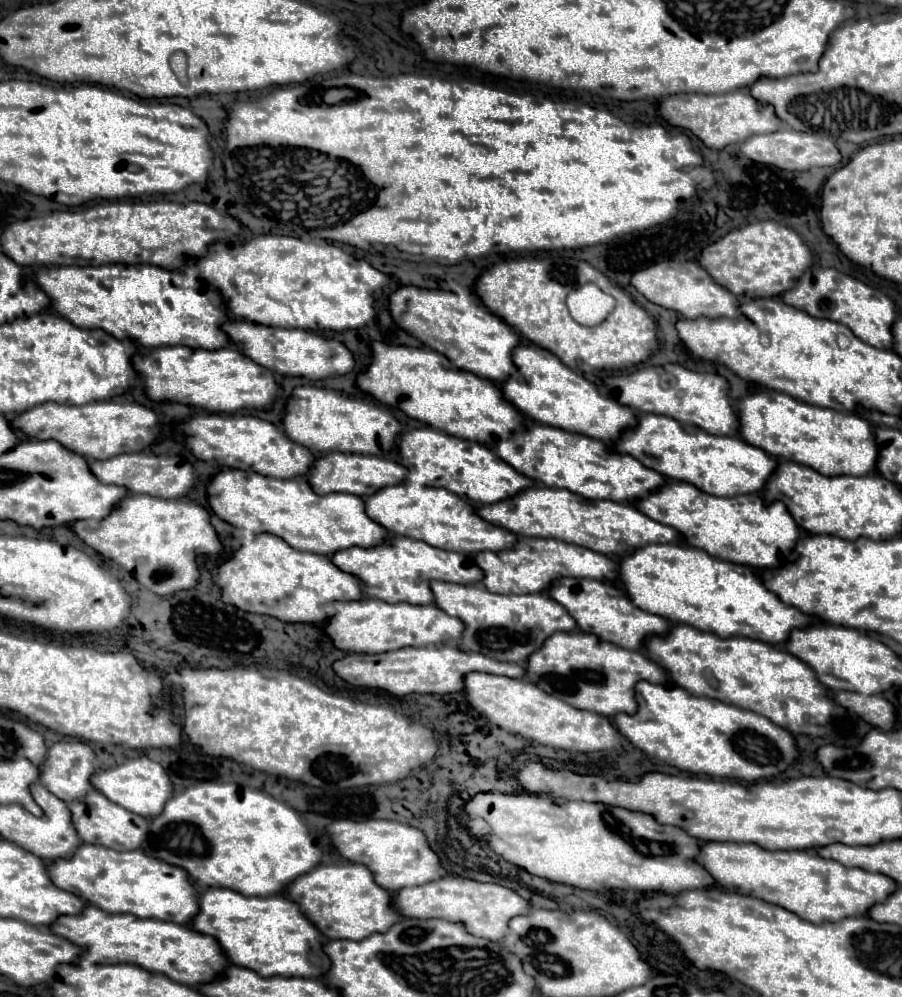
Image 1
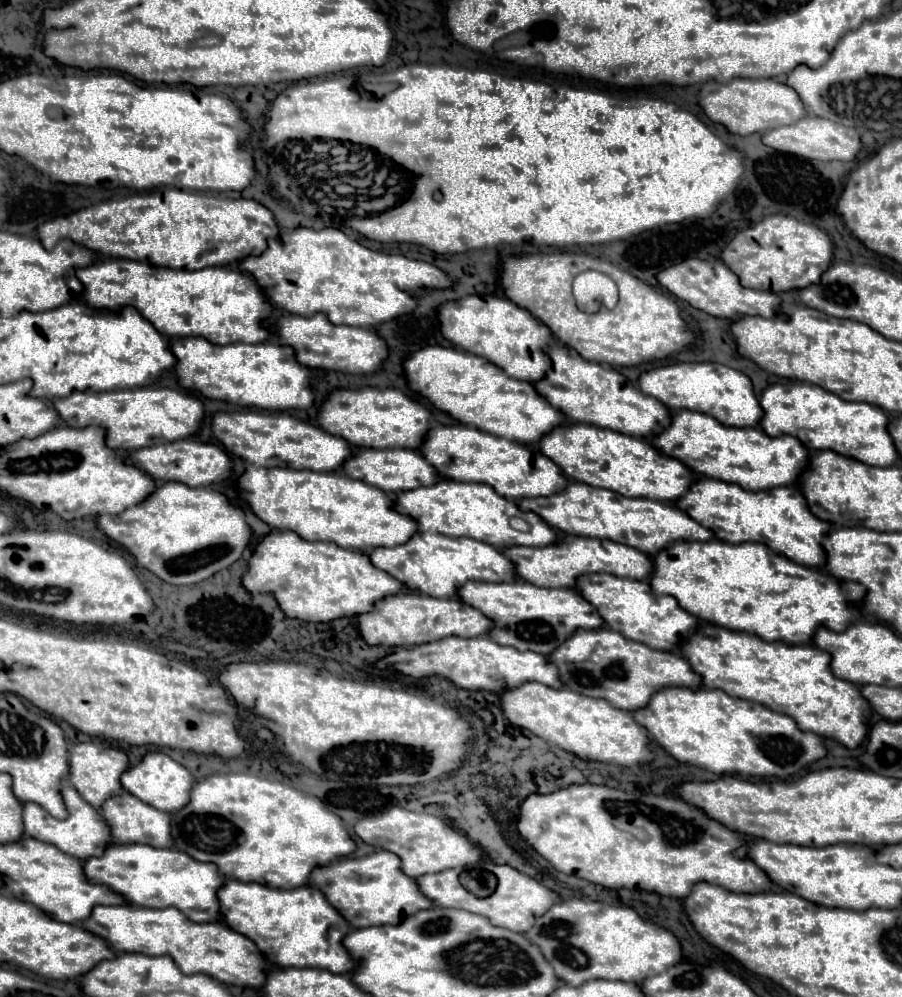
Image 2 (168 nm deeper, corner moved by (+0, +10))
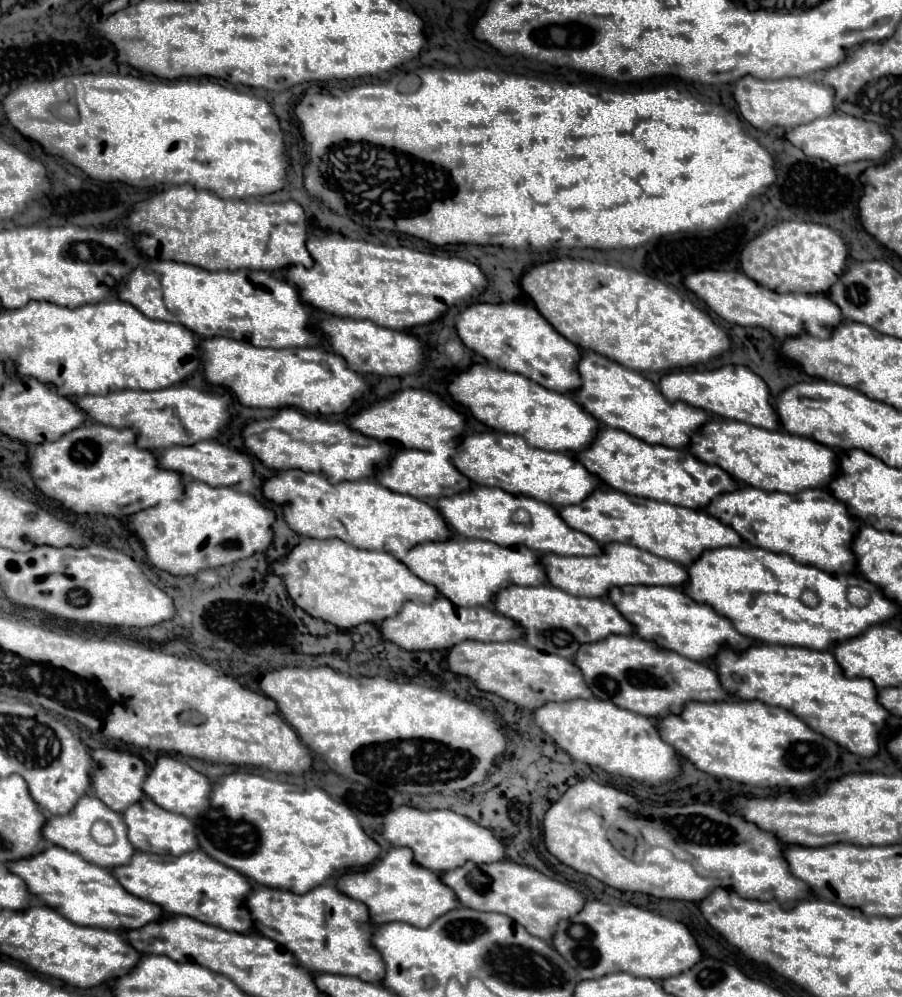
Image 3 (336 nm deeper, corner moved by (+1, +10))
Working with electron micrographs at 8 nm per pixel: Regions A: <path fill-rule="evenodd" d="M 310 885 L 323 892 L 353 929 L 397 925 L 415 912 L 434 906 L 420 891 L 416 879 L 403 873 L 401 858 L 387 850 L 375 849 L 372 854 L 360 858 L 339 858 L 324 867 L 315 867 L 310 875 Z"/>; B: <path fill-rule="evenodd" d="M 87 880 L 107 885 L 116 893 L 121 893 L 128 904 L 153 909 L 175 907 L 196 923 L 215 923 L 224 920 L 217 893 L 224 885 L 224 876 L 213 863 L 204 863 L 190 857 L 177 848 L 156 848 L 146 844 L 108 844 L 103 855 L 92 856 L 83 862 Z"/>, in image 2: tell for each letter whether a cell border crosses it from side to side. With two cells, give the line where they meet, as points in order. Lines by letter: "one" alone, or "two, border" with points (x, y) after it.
A: one
B: one

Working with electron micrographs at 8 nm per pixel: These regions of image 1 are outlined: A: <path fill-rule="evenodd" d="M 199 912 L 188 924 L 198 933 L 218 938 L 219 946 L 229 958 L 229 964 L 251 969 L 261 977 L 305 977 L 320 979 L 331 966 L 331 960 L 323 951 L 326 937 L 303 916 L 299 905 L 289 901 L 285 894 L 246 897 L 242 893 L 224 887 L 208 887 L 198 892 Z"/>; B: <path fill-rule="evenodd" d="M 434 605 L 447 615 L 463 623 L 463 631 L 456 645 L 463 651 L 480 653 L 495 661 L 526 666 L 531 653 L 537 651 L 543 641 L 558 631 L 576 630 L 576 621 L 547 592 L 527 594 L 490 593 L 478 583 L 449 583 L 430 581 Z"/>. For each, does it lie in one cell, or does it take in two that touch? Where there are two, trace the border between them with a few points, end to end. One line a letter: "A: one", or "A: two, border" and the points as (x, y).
A: one
B: one

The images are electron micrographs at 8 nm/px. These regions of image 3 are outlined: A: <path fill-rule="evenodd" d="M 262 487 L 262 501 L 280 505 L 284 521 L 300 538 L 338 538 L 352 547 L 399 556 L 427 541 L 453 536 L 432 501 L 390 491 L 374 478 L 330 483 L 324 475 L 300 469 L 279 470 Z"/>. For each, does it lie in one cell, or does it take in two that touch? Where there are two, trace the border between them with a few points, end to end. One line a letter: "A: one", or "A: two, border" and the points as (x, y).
A: one

